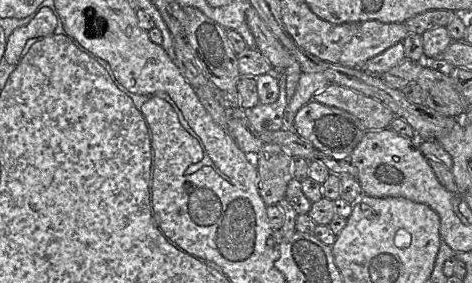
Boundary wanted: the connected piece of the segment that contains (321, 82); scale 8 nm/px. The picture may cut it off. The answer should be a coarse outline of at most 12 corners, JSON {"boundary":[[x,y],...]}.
{"boundary":[[302,72],[284,113],[284,128],[292,128],[297,111],[327,86],[320,73]]}

